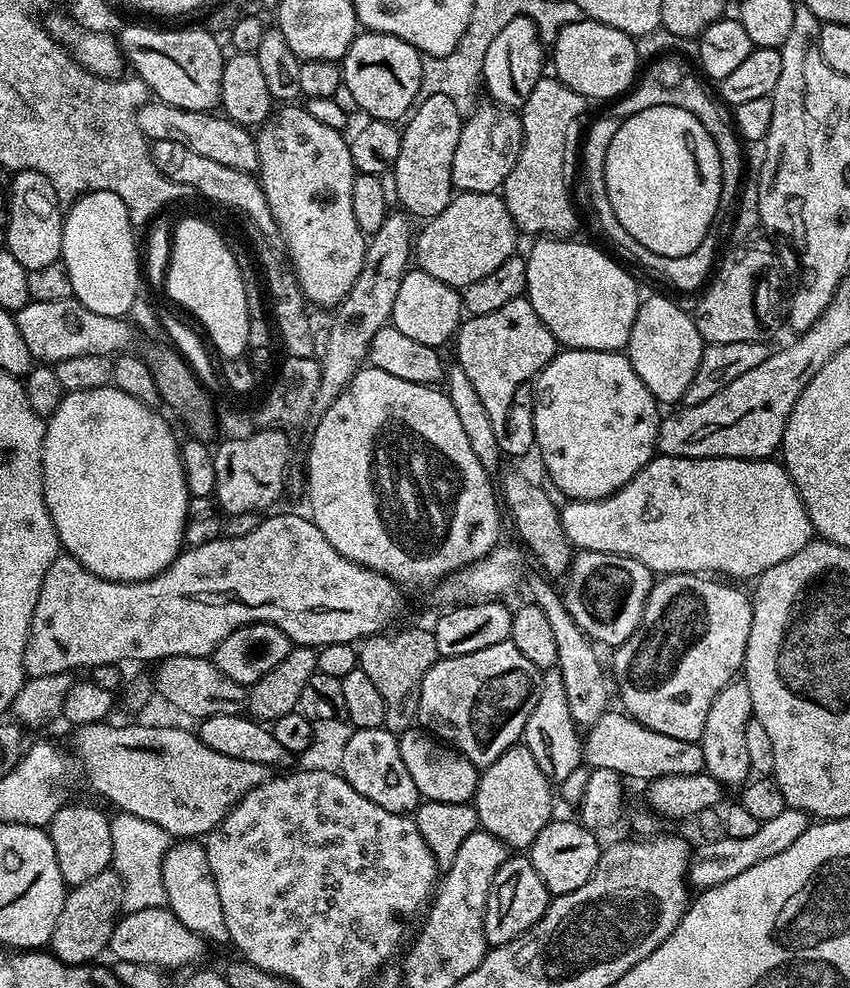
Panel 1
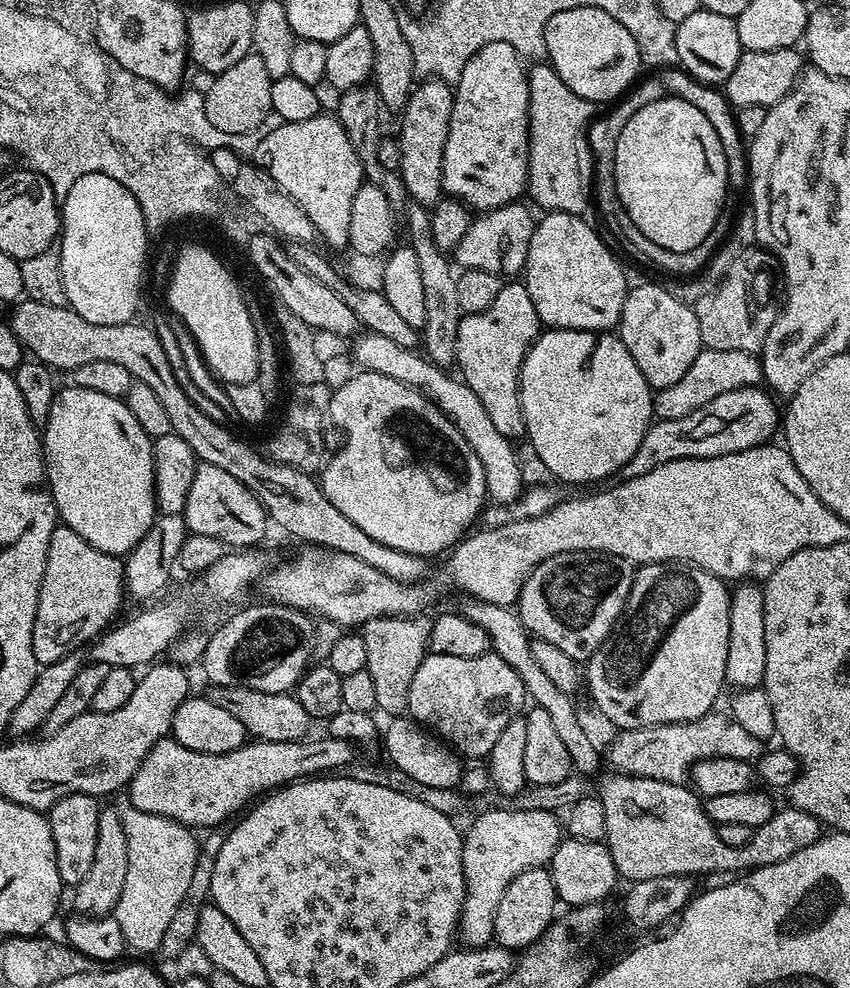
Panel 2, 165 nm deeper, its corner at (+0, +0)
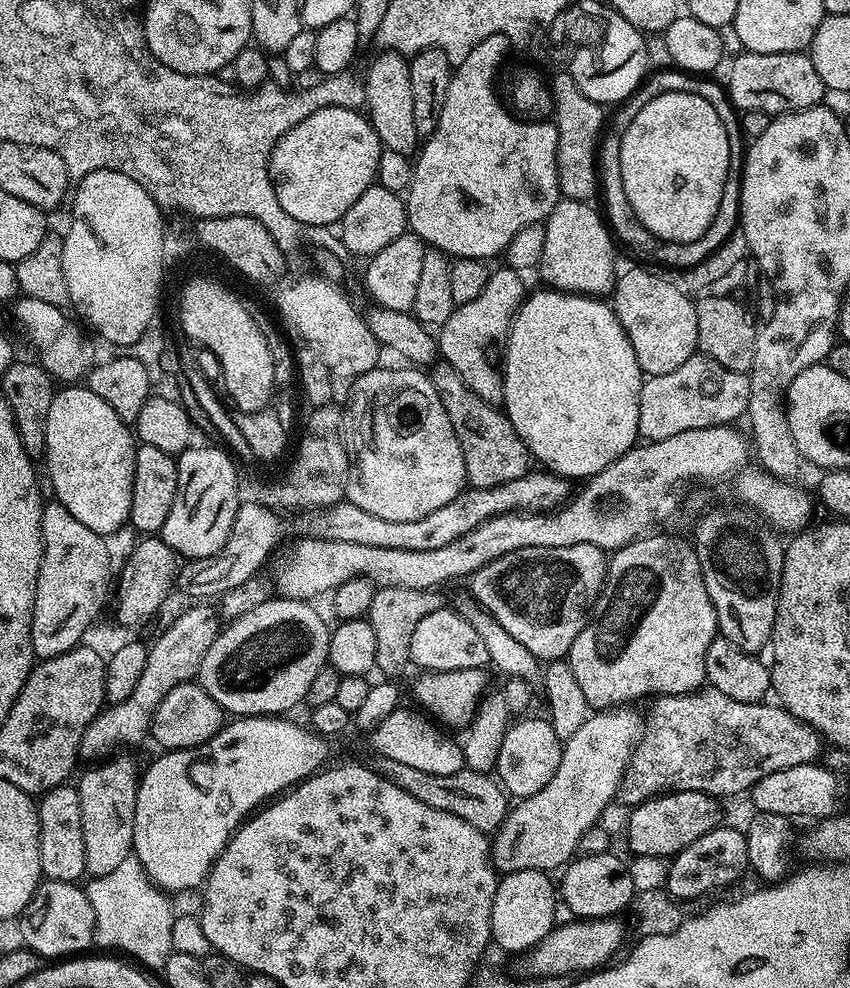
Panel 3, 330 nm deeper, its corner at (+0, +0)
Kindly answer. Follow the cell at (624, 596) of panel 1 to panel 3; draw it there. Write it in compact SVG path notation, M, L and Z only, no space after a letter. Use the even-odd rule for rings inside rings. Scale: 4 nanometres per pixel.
M579 544L514 550L478 569L470 578L470 595L480 603L481 608L485 608L495 618L498 626L506 630L506 634L518 638L518 642L522 642L522 646L526 646L526 650L530 650L530 654L534 654L537 661L563 660L567 657L570 646L574 646L574 638L582 634L584 625L588 623L590 613L604 591L607 574L606 552L598 546Z

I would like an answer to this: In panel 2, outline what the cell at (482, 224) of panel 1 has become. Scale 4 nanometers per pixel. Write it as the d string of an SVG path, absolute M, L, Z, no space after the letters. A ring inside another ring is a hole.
M513 202L501 208L490 208L481 212L469 223L462 242L458 242L454 260L461 269L486 270L504 278L523 273L526 254L530 250L530 238L536 229L533 209L524 202ZM528 208L529 209L528 209ZM532 211L532 212L531 212ZM477 219L477 220L476 220Z

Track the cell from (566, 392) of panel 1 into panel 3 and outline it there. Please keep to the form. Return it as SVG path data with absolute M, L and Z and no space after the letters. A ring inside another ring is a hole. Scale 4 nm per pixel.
M543 290L525 295L524 304L516 311L512 320L512 328L508 331L508 343L502 357L502 371L504 374L504 403L502 411L514 426L518 438L522 438L524 445L528 447L529 453L541 460L547 471L555 472L556 475L565 478L581 476L587 478L597 476L602 470L606 470L608 464L626 454L637 443L640 431L638 430L638 398L640 397L640 386L642 373L638 366L638 358L634 358L634 346L630 346L630 338L622 330L615 312L603 299L590 296L577 296L565 294L555 290Z

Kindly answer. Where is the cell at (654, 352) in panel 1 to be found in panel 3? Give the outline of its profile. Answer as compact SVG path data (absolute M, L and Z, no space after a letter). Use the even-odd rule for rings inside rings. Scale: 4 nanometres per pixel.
M635 266L630 274L616 278L616 287L610 293L610 307L615 312L626 338L630 338L630 346L634 346L634 358L638 358L638 366L645 377L658 374L670 374L670 370L678 370L686 358L697 355L698 318L693 297L682 294L676 289L671 279L655 276L642 266Z

